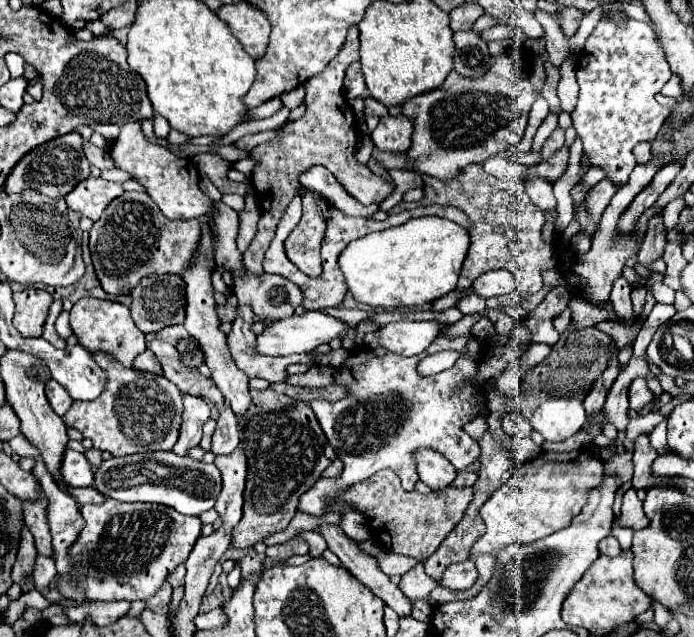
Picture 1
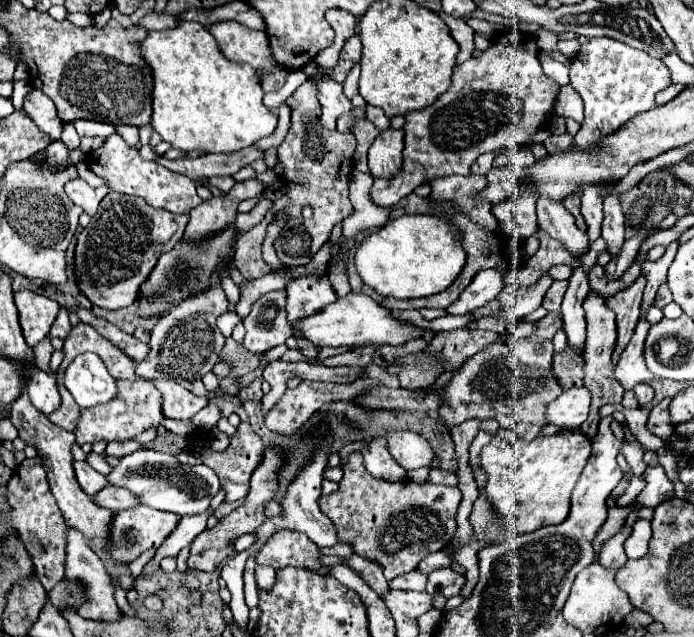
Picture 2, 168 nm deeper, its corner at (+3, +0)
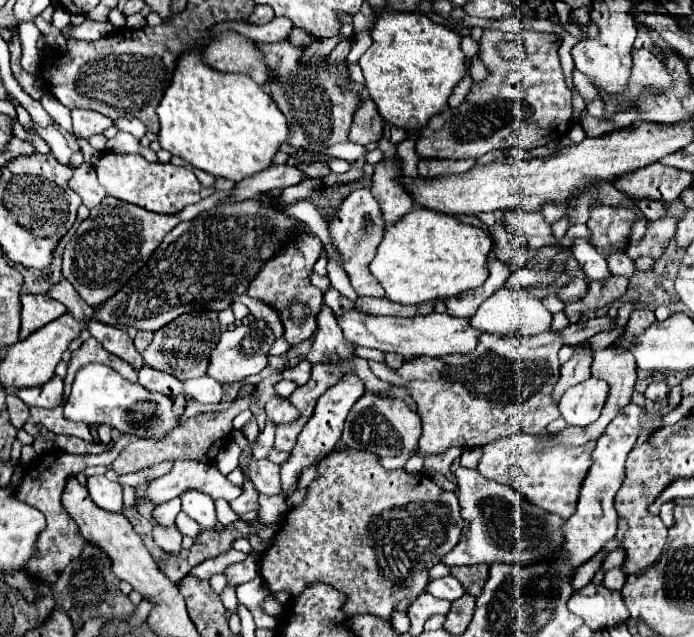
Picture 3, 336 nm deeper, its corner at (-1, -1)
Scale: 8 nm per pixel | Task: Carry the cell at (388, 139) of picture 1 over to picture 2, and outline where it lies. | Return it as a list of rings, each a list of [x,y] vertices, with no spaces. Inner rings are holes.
[[[384,129],[374,139],[368,151],[368,167],[374,177],[392,177],[398,173],[402,163],[404,149],[404,131],[402,129]]]

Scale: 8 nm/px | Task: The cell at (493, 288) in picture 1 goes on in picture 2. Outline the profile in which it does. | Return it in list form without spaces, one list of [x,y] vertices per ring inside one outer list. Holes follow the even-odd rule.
[[[496,269],[480,271],[446,311],[450,315],[466,315],[496,299],[502,289],[504,289],[504,275],[500,271]]]

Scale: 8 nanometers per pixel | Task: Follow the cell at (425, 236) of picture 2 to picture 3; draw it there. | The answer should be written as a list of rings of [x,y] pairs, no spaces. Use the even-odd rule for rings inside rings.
[[[418,208],[408,212],[400,222],[388,224],[384,240],[378,246],[378,254],[370,264],[372,274],[386,290],[386,298],[398,304],[420,304],[436,298],[452,298],[466,290],[482,286],[488,276],[488,254],[492,250],[492,238],[486,230],[460,222],[456,216],[446,216],[434,210]]]

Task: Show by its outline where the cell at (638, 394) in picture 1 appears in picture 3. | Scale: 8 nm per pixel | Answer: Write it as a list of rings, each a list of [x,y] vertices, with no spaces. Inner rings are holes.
[[[654,380],[650,386],[648,386],[648,390],[646,390],[646,398],[650,398],[650,400],[668,400],[668,394],[670,394],[670,386],[662,380],[662,382],[658,382],[658,380]]]

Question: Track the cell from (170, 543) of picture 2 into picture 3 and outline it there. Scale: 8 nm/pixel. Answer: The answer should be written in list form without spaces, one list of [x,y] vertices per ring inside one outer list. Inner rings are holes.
[[[180,512],[180,514],[176,516],[176,526],[178,526],[178,530],[180,530],[184,536],[192,536],[192,538],[198,536],[198,526],[196,526],[196,522],[190,520],[188,514],[184,514],[184,512]]]

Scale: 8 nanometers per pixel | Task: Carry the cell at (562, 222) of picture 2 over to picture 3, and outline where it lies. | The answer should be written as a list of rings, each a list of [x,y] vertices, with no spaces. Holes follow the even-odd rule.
[[[578,238],[574,240],[572,244],[572,252],[574,252],[574,258],[580,262],[580,270],[586,274],[588,280],[606,280],[610,278],[610,270],[608,270],[608,264],[606,260],[594,250],[594,246],[588,244],[586,238]]]

